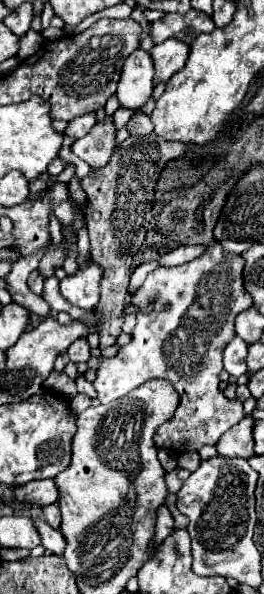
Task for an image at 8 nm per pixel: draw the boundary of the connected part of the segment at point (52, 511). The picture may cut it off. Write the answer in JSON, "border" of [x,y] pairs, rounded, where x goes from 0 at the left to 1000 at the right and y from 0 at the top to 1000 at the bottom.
{"border":[[[193,847],[193,850],[163,854],[163,867],[170,867],[170,877],[178,877],[201,891],[223,891],[223,884],[231,884],[231,864],[223,864],[216,847]]]}

